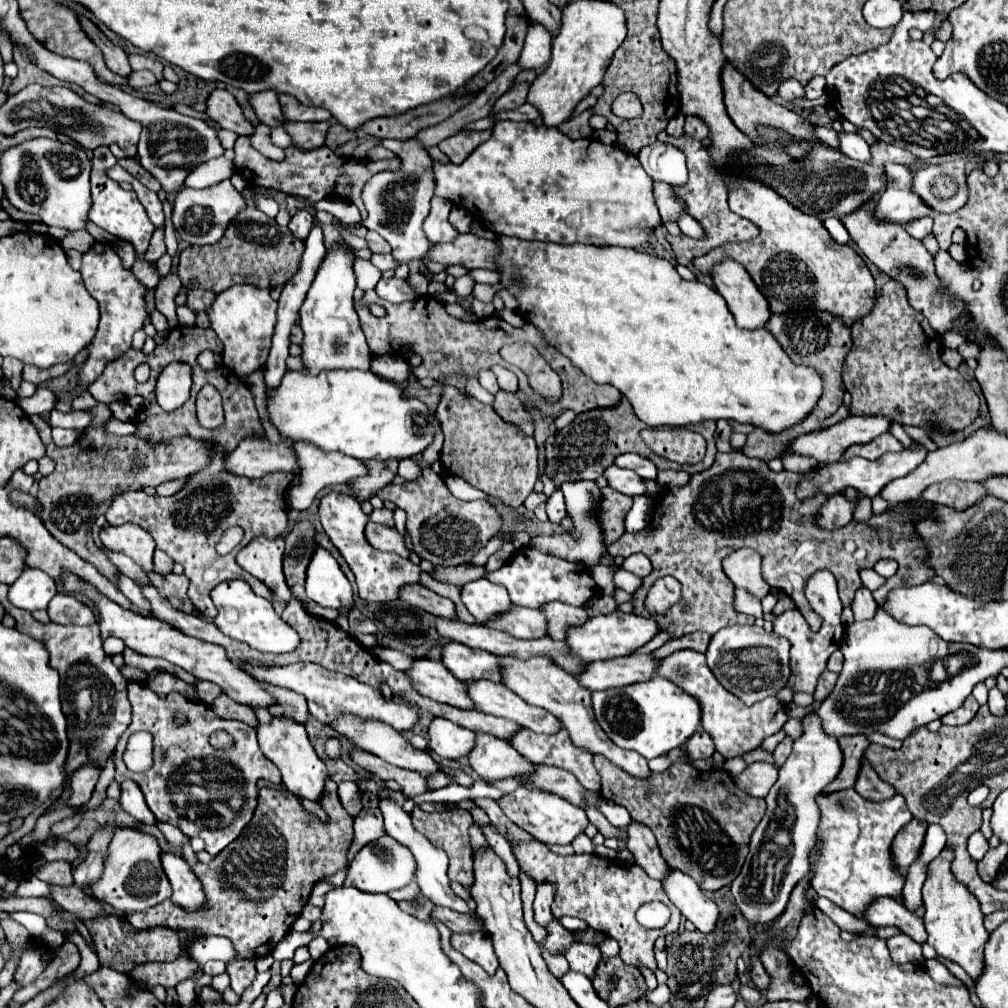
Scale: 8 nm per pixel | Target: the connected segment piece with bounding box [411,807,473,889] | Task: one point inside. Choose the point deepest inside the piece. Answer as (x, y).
(449, 830)

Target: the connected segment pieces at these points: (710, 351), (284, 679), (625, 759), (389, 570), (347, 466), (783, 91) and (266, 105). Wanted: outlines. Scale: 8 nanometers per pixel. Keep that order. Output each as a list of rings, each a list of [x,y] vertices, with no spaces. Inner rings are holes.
[[[495,237],[493,239],[495,245],[499,247],[499,253],[495,255],[495,265],[497,265],[497,273],[501,277],[499,285],[509,291],[517,301],[517,313],[521,313],[521,317],[529,323],[533,323],[541,333],[543,339],[547,341],[549,347],[557,349],[561,355],[565,355],[575,367],[581,369],[583,375],[591,377],[595,383],[611,383],[613,387],[617,387],[633,405],[635,415],[647,423],[649,427],[659,427],[659,425],[689,425],[689,423],[701,423],[707,419],[719,421],[719,419],[735,419],[739,423],[753,423],[765,431],[771,433],[779,433],[787,427],[791,427],[793,423],[799,423],[801,419],[805,419],[805,415],[809,415],[821,395],[821,379],[819,375],[815,375],[815,371],[811,371],[809,367],[803,365],[795,365],[787,353],[783,353],[781,345],[775,341],[775,337],[763,329],[741,329],[737,327],[731,311],[727,309],[727,303],[723,301],[723,297],[707,287],[705,283],[699,281],[685,281],[679,277],[677,269],[663,257],[655,257],[651,253],[645,251],[635,251],[635,249],[625,249],[625,247],[595,247],[595,245],[557,245],[557,243],[537,243],[537,249],[533,247],[531,241],[523,241],[519,237]]]
[[[293,663],[293,665],[283,665],[283,667],[251,667],[251,665],[245,665],[243,669],[247,673],[251,673],[253,677],[261,679],[261,681],[293,689],[295,693],[303,693],[307,703],[309,703],[309,713],[317,721],[321,721],[323,725],[331,725],[339,715],[357,715],[357,717],[363,717],[363,719],[377,719],[381,723],[391,725],[397,731],[403,731],[403,729],[411,729],[413,723],[417,721],[415,707],[411,707],[407,703],[385,701],[381,691],[375,691],[375,687],[367,687],[365,683],[359,683],[353,677],[333,673],[333,671],[329,671],[321,665],[315,665],[315,663]]]
[[[499,655],[497,659],[501,663],[499,669],[501,669],[503,685],[509,687],[513,693],[517,693],[527,703],[543,707],[549,713],[553,713],[567,727],[575,745],[579,745],[579,747],[583,747],[591,753],[605,755],[615,765],[619,765],[621,769],[625,769],[627,773],[631,773],[635,777],[647,777],[649,775],[647,759],[643,759],[635,751],[617,747],[605,735],[605,731],[599,727],[599,723],[595,721],[595,715],[593,715],[593,707],[591,707],[591,691],[587,691],[585,687],[579,687],[579,683],[575,683],[571,679],[571,675],[567,671],[563,671],[551,657],[535,655],[535,657],[529,657],[529,659],[519,659],[515,655]]]
[[[331,491],[319,501],[319,521],[329,535],[331,543],[339,549],[339,553],[345,557],[347,565],[355,573],[357,579],[357,591],[359,597],[365,601],[393,601],[397,599],[397,593],[407,583],[419,583],[419,565],[411,563],[405,557],[399,557],[395,553],[381,553],[371,549],[371,545],[365,541],[363,529],[369,521],[369,517],[361,511],[359,501],[351,497],[349,493]]]
[[[293,443],[293,449],[297,451],[297,459],[299,459],[299,467],[301,467],[301,471],[299,471],[301,483],[287,491],[287,503],[289,503],[289,507],[299,509],[299,511],[307,509],[313,503],[315,495],[323,487],[339,485],[339,483],[349,483],[349,481],[369,473],[369,469],[365,467],[363,461],[359,461],[355,457],[347,457],[343,453],[325,453],[325,451],[319,451],[319,447],[311,447],[307,443]]]
[[[783,79],[777,93],[781,95],[781,99],[791,101],[793,97],[801,97],[805,91],[803,91],[803,85],[799,81],[795,81],[795,79]]]
[[[275,91],[251,93],[249,95],[249,103],[251,103],[255,115],[259,117],[259,121],[263,125],[267,125],[267,127],[279,127],[281,125],[283,115],[281,115],[281,107],[279,107]]]

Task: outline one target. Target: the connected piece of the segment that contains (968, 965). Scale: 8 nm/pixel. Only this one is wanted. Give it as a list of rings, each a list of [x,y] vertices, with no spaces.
[[[943,849],[937,859],[933,859],[927,867],[927,879],[923,885],[923,903],[925,903],[925,929],[927,943],[937,951],[939,957],[945,957],[957,965],[961,965],[973,979],[979,977],[983,969],[983,949],[989,939],[983,927],[983,913],[975,895],[957,881],[951,871],[951,851]]]

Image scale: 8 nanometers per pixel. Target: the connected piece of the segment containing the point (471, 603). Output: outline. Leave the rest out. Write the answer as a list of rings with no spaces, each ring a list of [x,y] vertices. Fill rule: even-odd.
[[[487,577],[461,585],[461,601],[469,609],[469,613],[477,619],[479,625],[485,623],[489,617],[493,617],[495,613],[507,611],[505,607],[511,605],[507,589],[497,583],[491,583]]]

